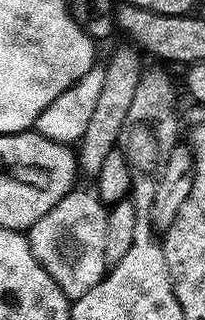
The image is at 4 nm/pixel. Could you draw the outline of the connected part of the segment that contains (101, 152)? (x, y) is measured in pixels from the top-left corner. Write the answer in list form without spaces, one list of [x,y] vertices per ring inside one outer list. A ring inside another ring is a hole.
[[[125,43],[110,58],[104,62],[106,74],[104,84],[100,90],[96,102],[96,111],[88,122],[88,128],[84,131],[82,140],[77,142],[76,152],[78,155],[78,172],[83,178],[97,178],[100,167],[104,164],[107,155],[118,148],[120,131],[124,127],[124,119],[128,116],[128,110],[132,99],[136,96],[136,87],[140,87],[140,79],[144,72],[143,54],[133,44]]]

